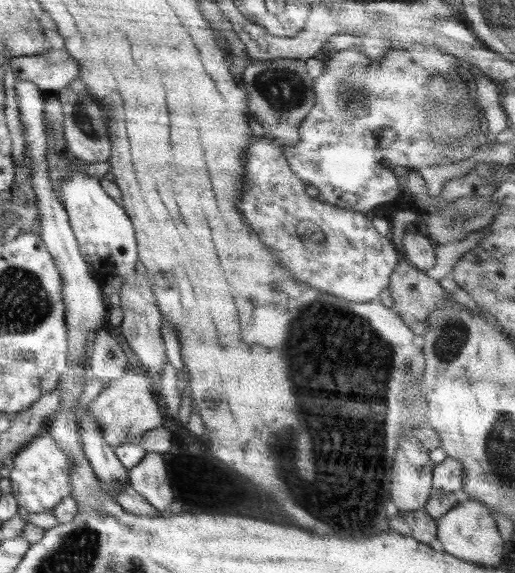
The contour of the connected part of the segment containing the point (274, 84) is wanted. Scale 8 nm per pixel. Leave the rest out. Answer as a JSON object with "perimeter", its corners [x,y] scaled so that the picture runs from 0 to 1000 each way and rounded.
{"perimeter":[[[536,101],[495,106],[474,122],[470,145],[482,161],[485,197],[509,216],[517,236],[538,243],[548,253],[575,253],[583,246],[579,225],[616,182],[610,141],[598,131],[592,106]]]}

